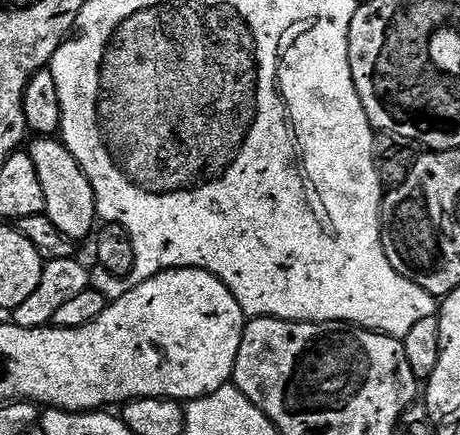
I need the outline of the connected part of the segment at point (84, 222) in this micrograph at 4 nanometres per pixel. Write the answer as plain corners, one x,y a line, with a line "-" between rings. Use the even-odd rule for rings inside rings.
38,138
29,145
28,151
36,166
36,174
40,174
40,186
44,190
44,213
52,218
56,230
75,242
82,242
86,235
93,233
98,220
96,198
84,170
72,158
65,144
58,138

